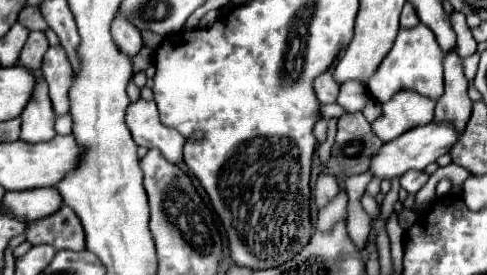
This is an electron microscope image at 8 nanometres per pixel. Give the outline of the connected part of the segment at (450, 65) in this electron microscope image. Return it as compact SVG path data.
M451 50L445 54L445 92L437 100L435 120L451 120L457 130L463 130L471 116L471 100L467 96L467 78L463 74L461 56Z

